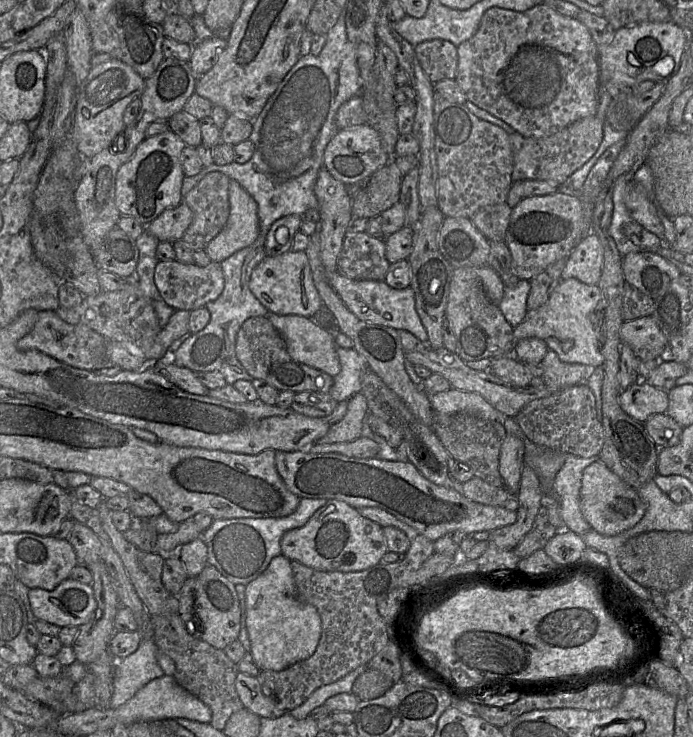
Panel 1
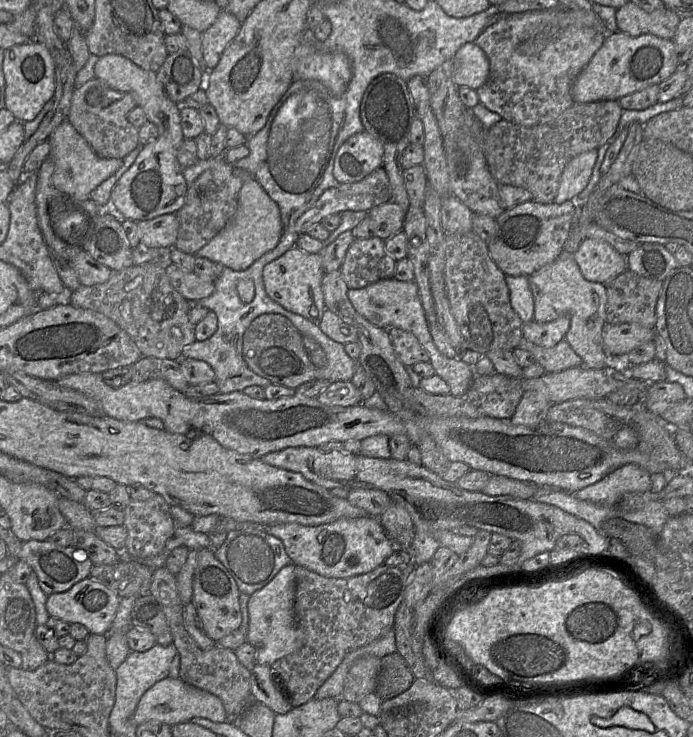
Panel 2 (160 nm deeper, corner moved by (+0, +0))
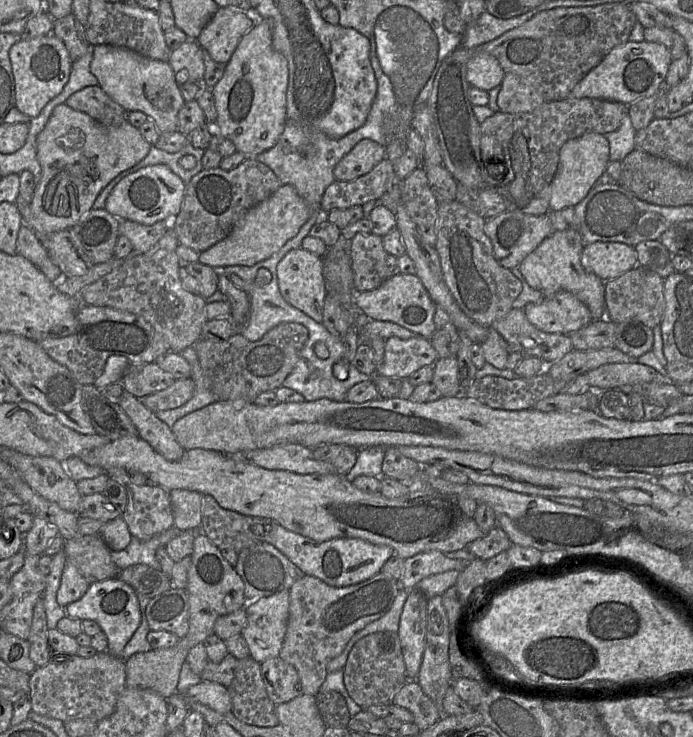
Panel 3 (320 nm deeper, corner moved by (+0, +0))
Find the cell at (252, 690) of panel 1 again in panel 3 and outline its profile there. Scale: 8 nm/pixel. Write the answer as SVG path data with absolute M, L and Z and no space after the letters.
M279 656L261 663L261 674L269 698L276 705L301 695L297 670Z

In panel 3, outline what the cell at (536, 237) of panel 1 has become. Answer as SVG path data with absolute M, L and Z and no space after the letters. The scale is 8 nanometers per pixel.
M508 210L486 219L484 232L491 241L495 259L501 266L511 270L514 267L519 267L521 262L554 230L548 213L531 215L518 210Z

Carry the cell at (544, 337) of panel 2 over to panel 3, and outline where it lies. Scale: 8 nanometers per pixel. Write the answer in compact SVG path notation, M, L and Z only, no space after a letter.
M559 291L538 303L529 303L523 309L529 322L547 333L569 335L592 322L589 308L567 291Z

